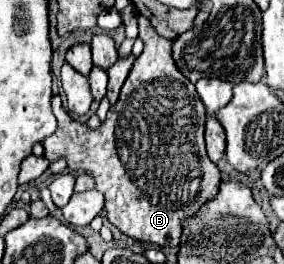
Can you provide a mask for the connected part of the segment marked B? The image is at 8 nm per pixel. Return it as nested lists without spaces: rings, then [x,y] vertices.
[[[138,16],[138,28],[140,38],[144,40],[144,52],[136,58],[130,76],[120,90],[120,98],[114,106],[110,106],[106,120],[100,124],[100,128],[90,130],[88,124],[72,120],[60,104],[60,96],[54,96],[52,112],[58,120],[58,128],[42,142],[46,150],[44,156],[50,162],[62,156],[68,160],[68,168],[82,172],[88,170],[96,180],[96,190],[104,194],[108,222],[114,224],[120,232],[158,246],[178,246],[182,220],[194,216],[194,212],[198,212],[198,208],[206,200],[210,200],[214,192],[218,192],[218,184],[222,178],[220,170],[216,168],[216,164],[210,162],[204,148],[204,104],[196,94],[194,84],[178,72],[170,56],[170,40],[158,36],[144,16]]]

